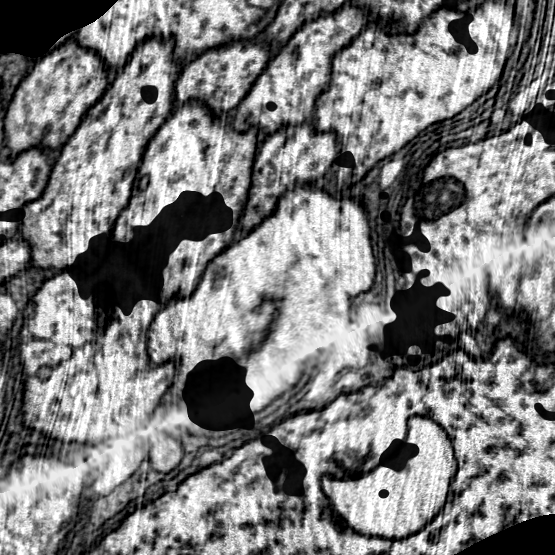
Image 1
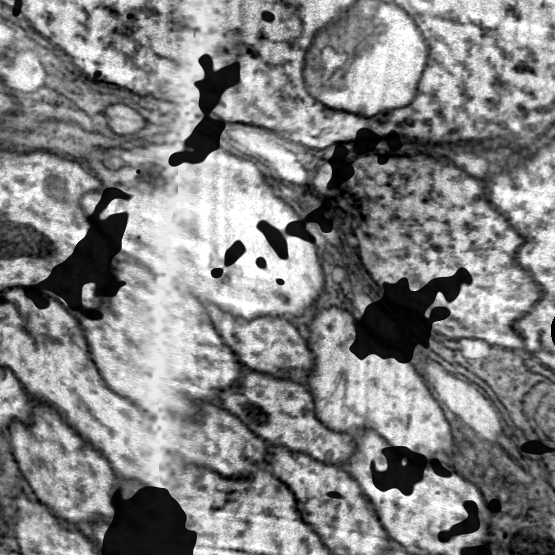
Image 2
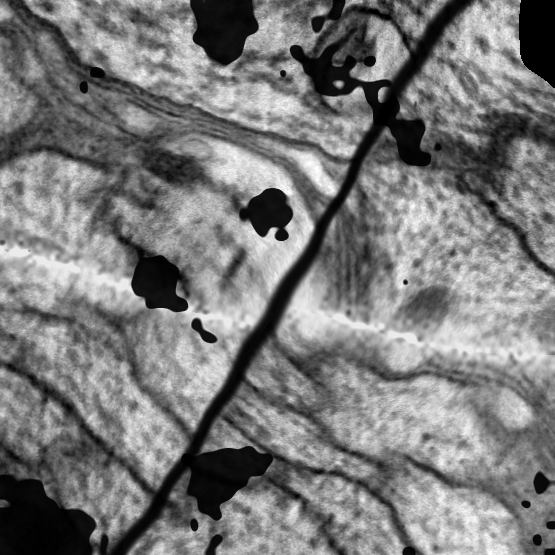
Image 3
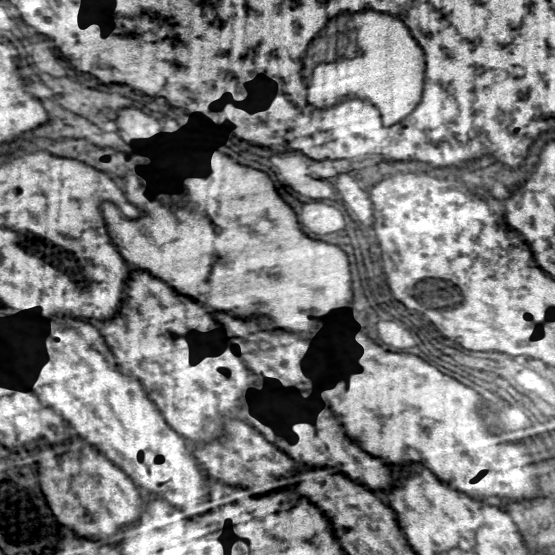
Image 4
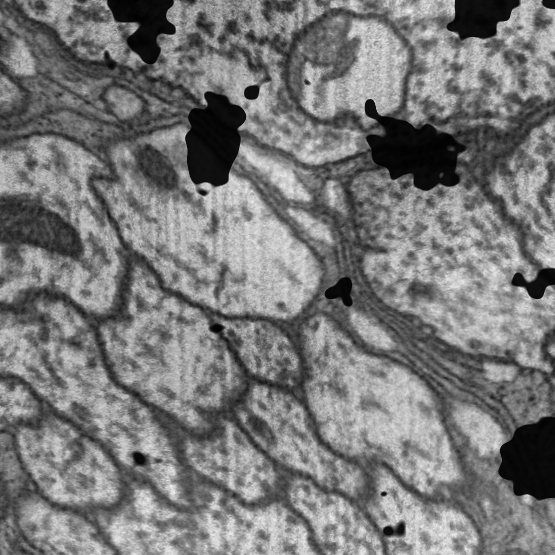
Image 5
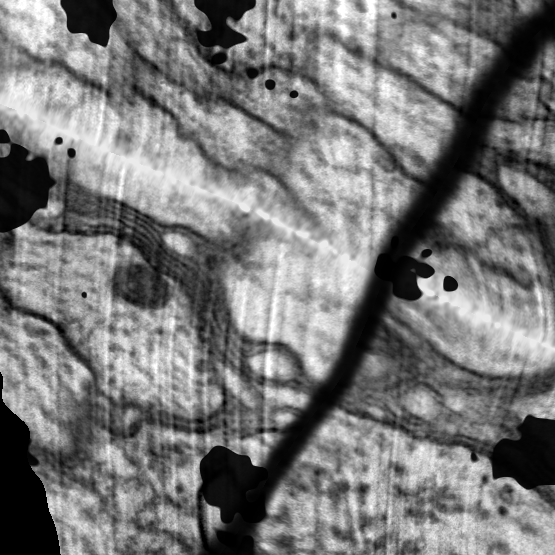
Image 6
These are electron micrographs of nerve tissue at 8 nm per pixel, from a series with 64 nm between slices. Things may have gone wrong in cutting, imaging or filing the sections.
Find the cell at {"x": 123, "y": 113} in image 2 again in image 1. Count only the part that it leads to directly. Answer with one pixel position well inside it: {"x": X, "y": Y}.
{"x": 164, "y": 451}

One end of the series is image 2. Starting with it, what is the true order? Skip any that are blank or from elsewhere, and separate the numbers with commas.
2, 5, 3, 4, 6, 1

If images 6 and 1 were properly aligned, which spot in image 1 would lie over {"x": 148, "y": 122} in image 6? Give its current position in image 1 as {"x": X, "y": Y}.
{"x": 358, "y": 67}

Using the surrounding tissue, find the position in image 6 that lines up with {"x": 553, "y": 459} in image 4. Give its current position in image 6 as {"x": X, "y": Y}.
{"x": 15, "y": 129}

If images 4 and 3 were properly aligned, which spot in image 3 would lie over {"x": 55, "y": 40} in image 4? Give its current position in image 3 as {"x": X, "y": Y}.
{"x": 58, "y": 31}

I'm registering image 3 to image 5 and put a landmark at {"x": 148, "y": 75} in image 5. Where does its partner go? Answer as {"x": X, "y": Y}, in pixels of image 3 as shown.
{"x": 154, "y": 93}

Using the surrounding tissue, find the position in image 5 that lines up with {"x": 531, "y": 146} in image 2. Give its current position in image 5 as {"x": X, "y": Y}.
{"x": 517, "y": 126}

